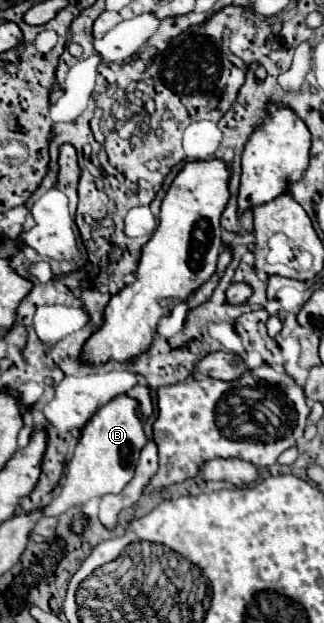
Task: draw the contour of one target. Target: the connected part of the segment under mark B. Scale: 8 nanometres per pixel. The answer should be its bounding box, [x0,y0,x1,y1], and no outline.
[44,396,148,516]

